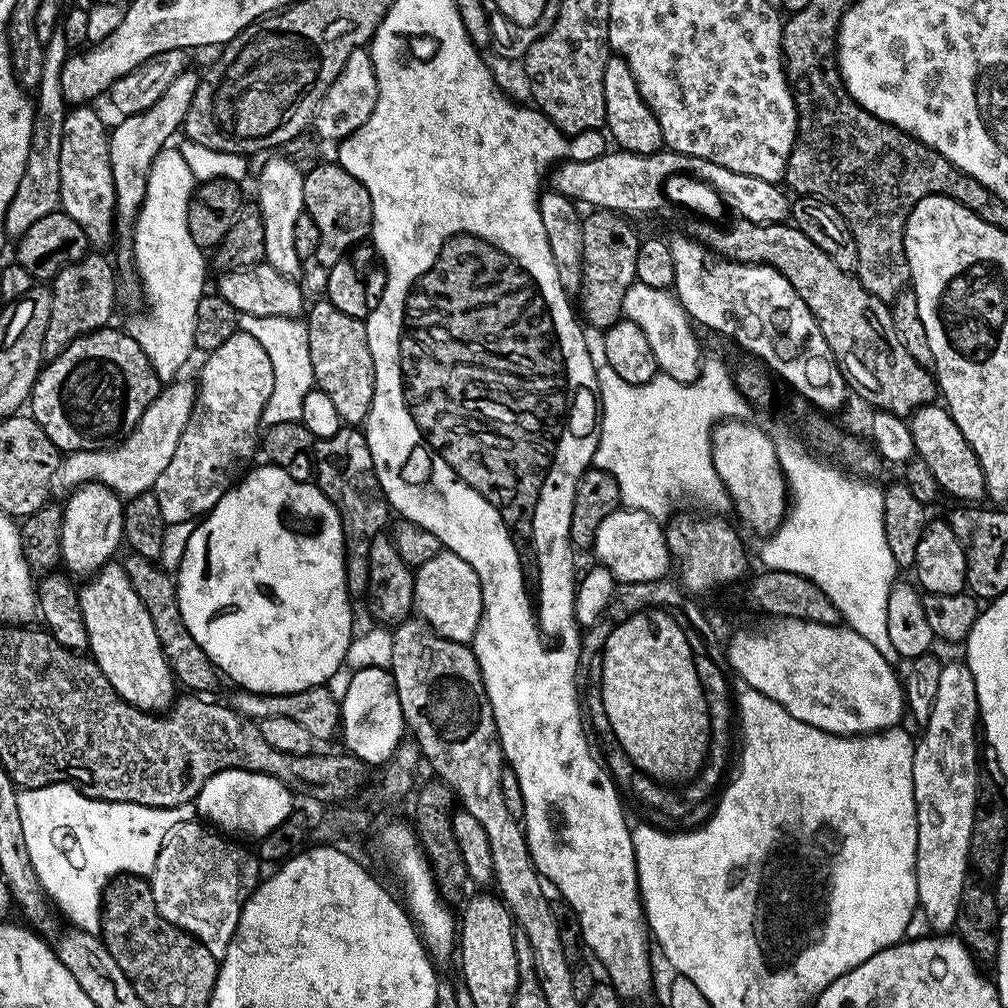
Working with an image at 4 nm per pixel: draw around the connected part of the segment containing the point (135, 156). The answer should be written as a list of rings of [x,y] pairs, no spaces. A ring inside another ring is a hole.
[[[184,69],[167,86],[164,94],[141,113],[125,116],[116,128],[109,133],[111,173],[114,176],[116,204],[116,238],[114,241],[114,264],[120,278],[120,296],[128,302],[140,302],[142,290],[137,277],[133,274],[135,260],[133,259],[133,230],[135,220],[140,212],[140,206],[145,200],[146,182],[152,169],[154,158],[171,140],[174,132],[178,132],[184,124],[185,116],[189,113],[190,102],[194,102],[194,94],[202,79],[198,71],[190,72]]]

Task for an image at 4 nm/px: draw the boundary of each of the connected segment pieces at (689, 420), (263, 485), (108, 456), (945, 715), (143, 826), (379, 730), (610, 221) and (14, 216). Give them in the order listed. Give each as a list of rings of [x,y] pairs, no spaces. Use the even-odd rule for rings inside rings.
[[[705,359],[700,370],[700,377],[692,384],[683,384],[663,374],[658,374],[645,384],[624,384],[622,378],[618,378],[618,374],[614,374],[614,370],[609,364],[601,363],[596,369],[596,386],[598,389],[598,403],[602,411],[600,414],[600,441],[592,455],[592,464],[595,467],[606,470],[616,479],[620,487],[620,503],[623,507],[642,510],[646,514],[657,518],[671,517],[674,512],[672,507],[675,504],[682,503],[683,500],[693,500],[694,503],[701,504],[701,506],[696,506],[712,514],[724,514],[732,508],[732,500],[728,497],[727,490],[722,486],[722,478],[718,478],[718,470],[714,470],[714,462],[712,461],[712,429],[725,420],[747,417],[750,404],[745,399],[745,396],[741,394],[740,389],[736,387],[733,373],[731,371],[728,373],[728,368],[722,361]]]
[[[261,463],[261,468],[253,467],[239,482],[232,485],[225,492],[224,497],[212,507],[197,523],[194,534],[190,534],[190,542],[186,542],[186,554],[182,554],[180,571],[175,573],[178,607],[182,614],[182,622],[194,637],[194,642],[202,646],[208,655],[207,663],[213,664],[221,673],[224,672],[245,692],[256,692],[262,695],[284,695],[291,692],[304,691],[307,688],[327,685],[332,675],[341,667],[345,667],[348,659],[348,647],[354,635],[352,628],[352,604],[354,598],[348,593],[346,586],[346,566],[344,565],[344,535],[342,522],[338,510],[326,498],[326,494],[315,482],[299,484],[287,468],[280,468],[277,464]],[[289,504],[296,508],[300,516],[308,520],[316,520],[316,533],[313,536],[303,536],[300,532],[291,532],[284,525],[284,507]]]
[[[177,378],[161,387],[134,431],[115,446],[102,446],[96,452],[67,453],[61,459],[60,469],[56,471],[59,487],[61,484],[67,490],[72,490],[81,484],[95,482],[105,484],[122,498],[153,491],[162,470],[166,470],[170,458],[174,458],[174,450],[178,450],[178,438],[182,438],[182,430],[186,430],[186,422],[190,422],[190,414],[196,405],[197,385],[184,379]]]
[[[967,663],[944,664],[942,674],[938,674],[938,698],[934,698],[934,710],[924,732],[916,740],[914,754],[914,802],[916,803],[916,821],[918,822],[918,846],[916,847],[916,881],[918,882],[919,911],[929,919],[931,931],[936,934],[948,934],[955,929],[958,918],[958,906],[962,890],[969,883],[970,834],[974,830],[974,810],[976,809],[976,736],[978,740],[978,717],[980,707],[974,686],[974,674],[970,674]]]
[[[71,782],[25,788],[19,793],[19,802],[26,850],[29,851],[29,860],[42,888],[54,901],[59,915],[61,912],[62,915],[68,916],[68,924],[71,927],[95,934],[100,931],[104,889],[121,874],[133,878],[151,877],[158,850],[162,850],[162,842],[169,830],[175,824],[197,819],[195,803],[183,804],[177,808],[147,808],[130,802],[95,800],[84,795],[83,791]]]
[[[358,668],[351,673],[348,685],[344,688],[344,696],[339,697],[340,725],[344,744],[351,755],[364,761],[365,765],[383,766],[392,756],[392,748],[368,748],[368,736],[372,740],[401,739],[402,717],[400,703],[398,702],[398,690],[392,681],[392,673],[386,668]]]
[[[601,210],[588,213],[589,216],[585,215],[580,222],[581,282],[578,289],[578,312],[589,329],[592,327],[607,330],[622,319],[622,298],[626,298],[626,290],[630,290],[630,286],[637,283],[636,267],[642,236],[632,229],[632,220],[627,215]]]
[[[60,28],[51,35],[50,42],[43,45],[43,50],[42,78],[34,96],[30,152],[27,154],[26,166],[20,173],[14,198],[2,218],[2,224],[12,238],[18,238],[34,222],[57,211],[60,202],[62,129],[68,109],[62,90],[61,72],[70,55],[66,38]]]

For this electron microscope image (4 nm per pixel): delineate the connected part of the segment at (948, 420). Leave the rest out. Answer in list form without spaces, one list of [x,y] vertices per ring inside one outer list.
[[[933,402],[916,409],[909,417],[908,425],[914,439],[916,456],[932,471],[941,491],[960,499],[957,501],[970,504],[979,503],[987,497],[981,464],[943,405]]]

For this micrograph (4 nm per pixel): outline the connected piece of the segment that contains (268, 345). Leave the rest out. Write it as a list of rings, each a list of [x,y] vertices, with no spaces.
[[[241,313],[238,328],[261,343],[263,350],[270,357],[270,364],[274,367],[274,388],[262,412],[261,425],[267,428],[280,422],[301,421],[302,405],[311,395],[310,390],[313,391],[315,387],[305,321],[291,316],[254,316]]]

